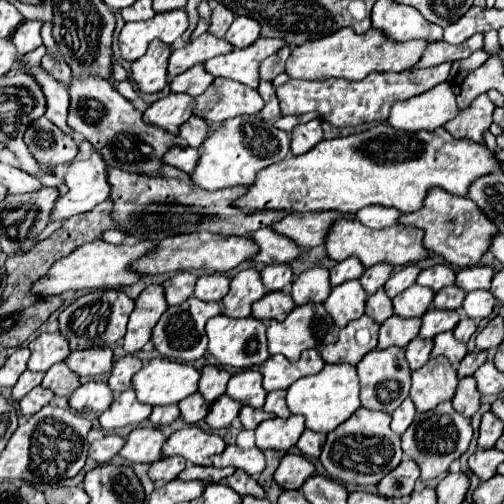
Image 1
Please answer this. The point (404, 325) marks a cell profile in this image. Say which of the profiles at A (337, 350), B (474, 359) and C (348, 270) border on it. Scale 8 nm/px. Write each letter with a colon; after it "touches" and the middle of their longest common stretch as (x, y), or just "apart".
A: touches (378, 336)
B: apart
C: apart

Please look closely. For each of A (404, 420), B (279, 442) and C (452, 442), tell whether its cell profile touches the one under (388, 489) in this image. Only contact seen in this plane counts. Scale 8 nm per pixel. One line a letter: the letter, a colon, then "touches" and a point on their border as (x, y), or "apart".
A: apart
B: apart
C: touches (416, 466)

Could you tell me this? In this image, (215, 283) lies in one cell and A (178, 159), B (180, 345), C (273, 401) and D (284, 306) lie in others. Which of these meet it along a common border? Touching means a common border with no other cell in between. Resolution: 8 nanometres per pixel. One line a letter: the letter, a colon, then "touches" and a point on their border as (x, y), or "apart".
A: apart
B: touches (204, 300)
C: apart
D: apart

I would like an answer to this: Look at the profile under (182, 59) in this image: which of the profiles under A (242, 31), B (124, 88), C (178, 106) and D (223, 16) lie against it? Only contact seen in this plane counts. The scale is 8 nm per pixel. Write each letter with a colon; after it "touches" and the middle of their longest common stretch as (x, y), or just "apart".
A: touches (229, 42)
B: apart
C: apart
D: touches (215, 35)

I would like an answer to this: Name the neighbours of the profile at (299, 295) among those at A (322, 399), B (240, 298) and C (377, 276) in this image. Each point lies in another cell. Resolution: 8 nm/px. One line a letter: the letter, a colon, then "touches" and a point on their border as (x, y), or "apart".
A: apart
B: apart
C: apart

